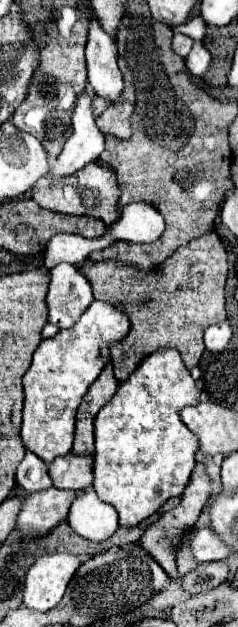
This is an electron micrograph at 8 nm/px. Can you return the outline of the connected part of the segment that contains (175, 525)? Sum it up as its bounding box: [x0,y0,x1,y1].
[139,464,211,578]

